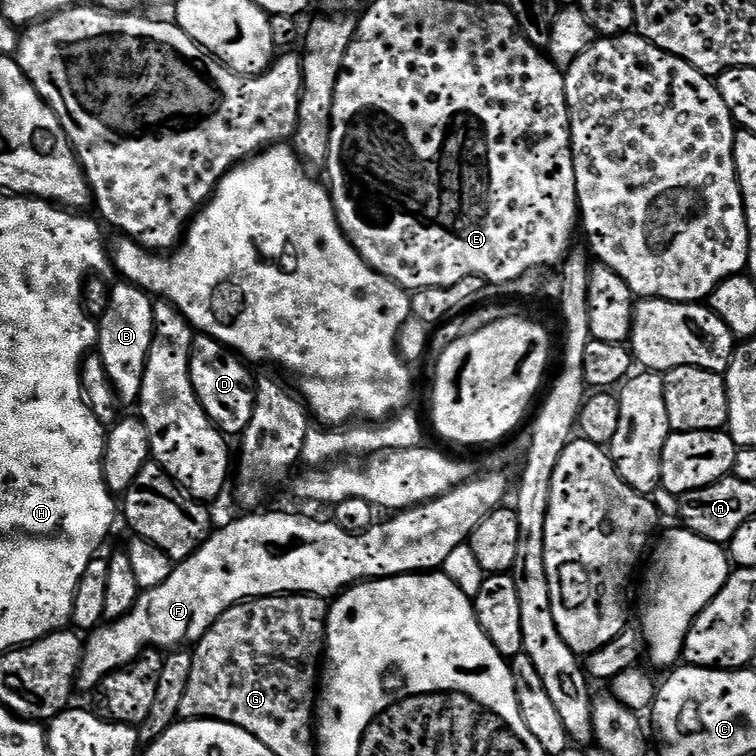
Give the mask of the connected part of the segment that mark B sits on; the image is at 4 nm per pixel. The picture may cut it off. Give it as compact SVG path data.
M119 282L108 296L104 313L98 316L96 348L102 358L102 366L114 386L117 397L125 405L135 405L140 398L142 374L146 370L146 358L150 354L150 342L156 333L154 326L154 300L137 284Z

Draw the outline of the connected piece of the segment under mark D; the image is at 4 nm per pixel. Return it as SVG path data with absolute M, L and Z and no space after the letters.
M200 334L192 341L190 382L194 386L194 394L198 394L202 410L206 410L208 417L228 438L239 437L250 422L250 414L254 414L256 401L254 372L247 367L251 368L231 348L220 344L213 336Z

